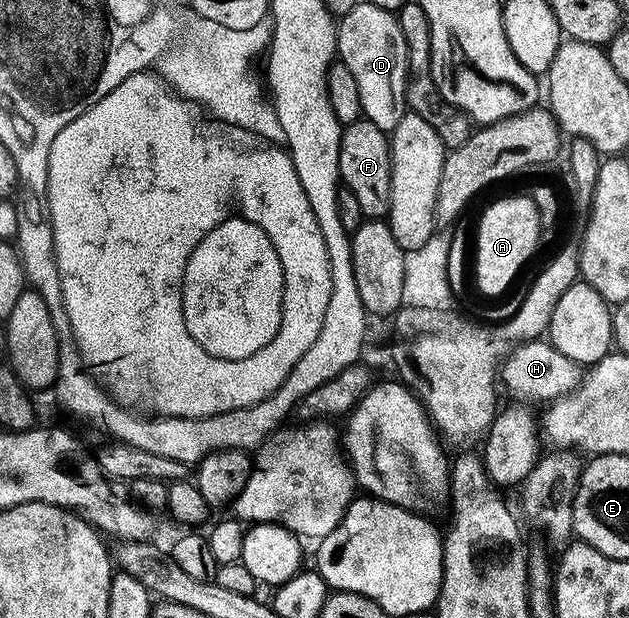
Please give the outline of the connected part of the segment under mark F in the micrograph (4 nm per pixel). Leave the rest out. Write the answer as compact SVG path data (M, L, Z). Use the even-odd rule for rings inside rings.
M364 119L344 126L339 143L339 171L341 172L340 184L355 195L366 218L388 218L391 199L391 151L389 133L386 130L375 127L375 123Z

